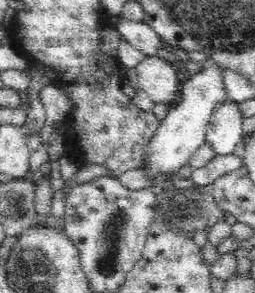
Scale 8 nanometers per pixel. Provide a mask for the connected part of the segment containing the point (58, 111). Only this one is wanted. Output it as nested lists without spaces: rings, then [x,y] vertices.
[[[52,83],[42,86],[38,96],[45,108],[46,126],[40,130],[42,144],[44,144],[51,140],[55,131],[55,124],[59,121],[65,122],[71,104],[68,97]]]

